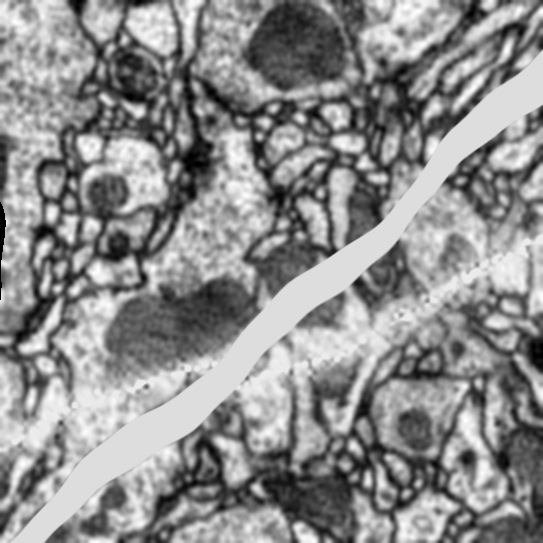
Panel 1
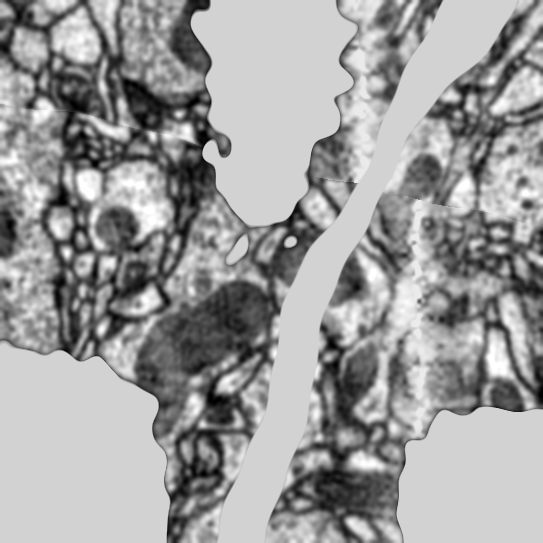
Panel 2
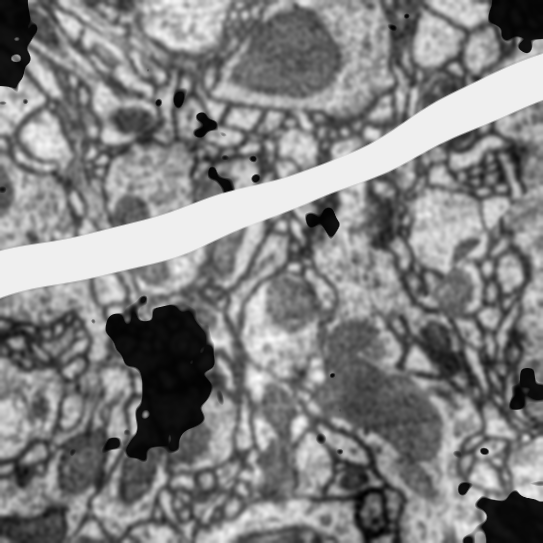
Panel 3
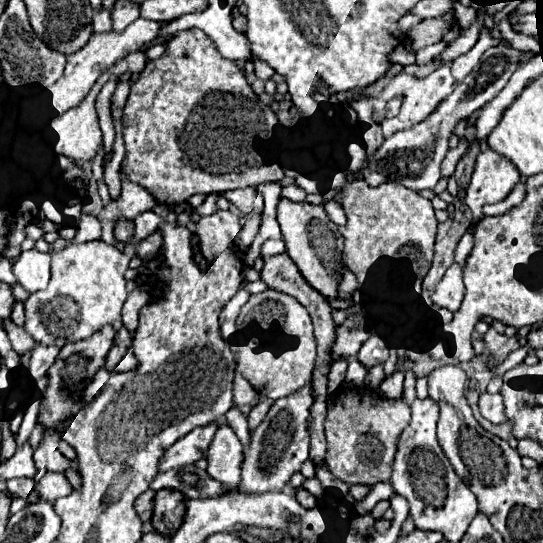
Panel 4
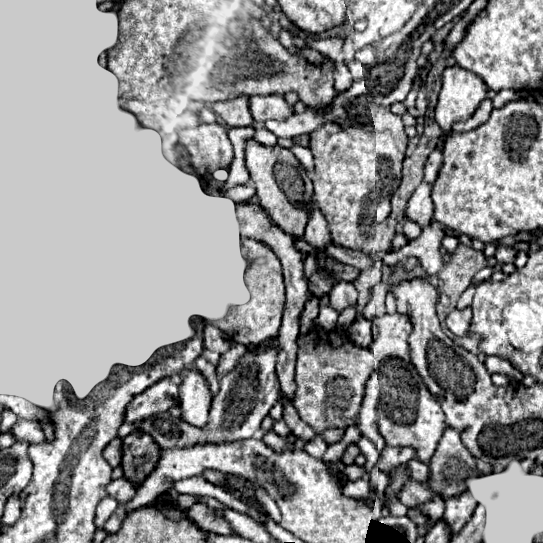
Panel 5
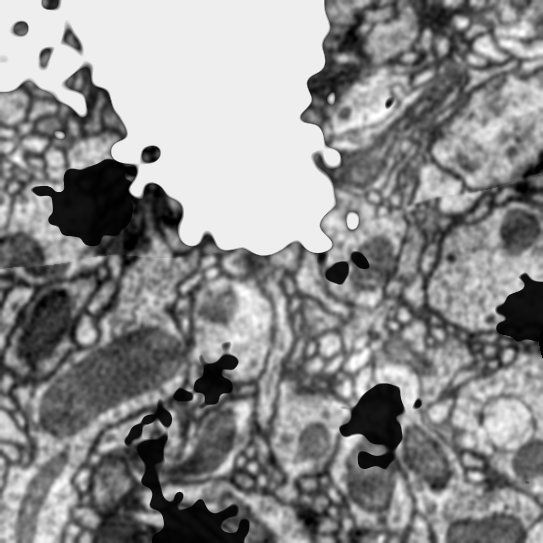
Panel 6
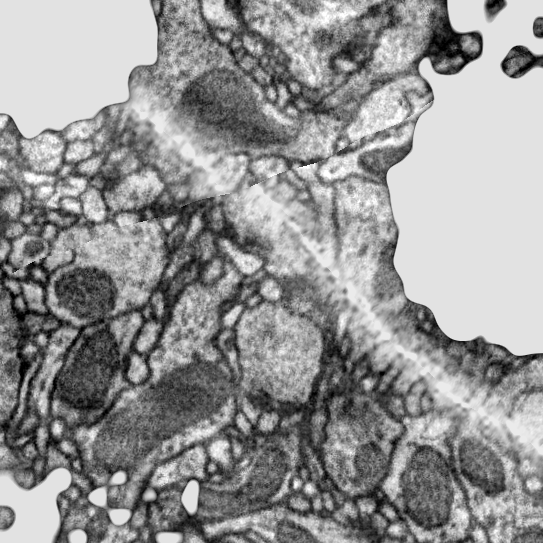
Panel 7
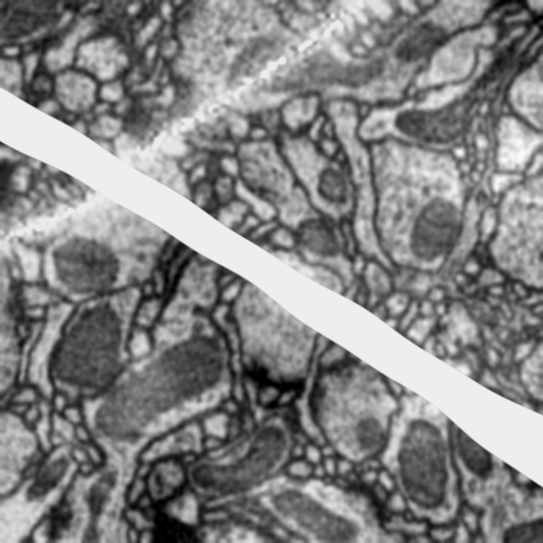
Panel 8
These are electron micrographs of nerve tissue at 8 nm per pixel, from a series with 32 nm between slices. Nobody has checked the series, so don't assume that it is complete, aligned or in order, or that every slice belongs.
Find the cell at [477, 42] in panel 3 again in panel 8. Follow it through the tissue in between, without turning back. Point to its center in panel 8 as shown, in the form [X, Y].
[77, 92]

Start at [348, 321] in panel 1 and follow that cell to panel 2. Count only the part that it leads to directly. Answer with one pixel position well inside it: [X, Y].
[349, 297]

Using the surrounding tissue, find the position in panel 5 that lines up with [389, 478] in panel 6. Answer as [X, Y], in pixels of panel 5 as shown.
[415, 391]

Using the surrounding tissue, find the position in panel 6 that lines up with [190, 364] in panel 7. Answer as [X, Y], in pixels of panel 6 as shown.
[142, 331]

